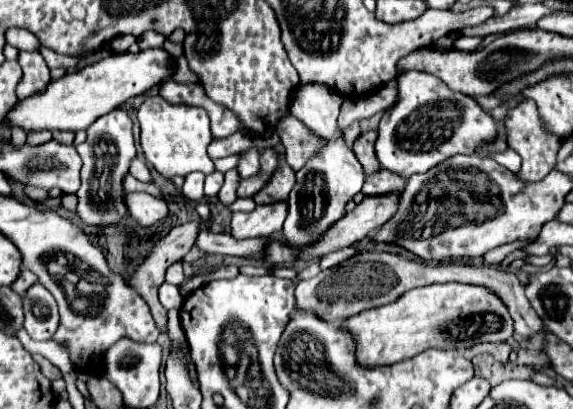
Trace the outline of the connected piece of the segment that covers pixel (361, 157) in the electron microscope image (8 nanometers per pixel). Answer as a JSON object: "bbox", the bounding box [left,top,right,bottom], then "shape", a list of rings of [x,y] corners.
{"bbox":[353,132,381,174],"shape":[[[365,132],[353,144],[353,152],[355,152],[357,160],[361,162],[365,174],[371,174],[381,168],[377,162],[377,156],[375,156],[375,148],[373,148],[375,140],[377,140],[377,132]]]}

